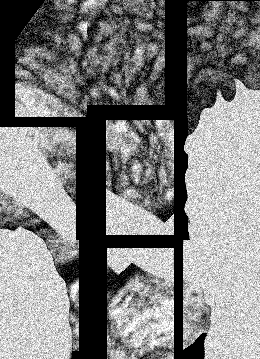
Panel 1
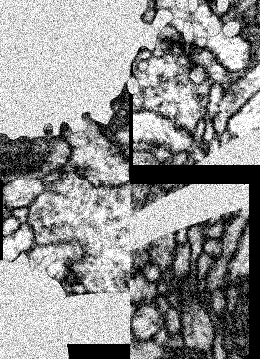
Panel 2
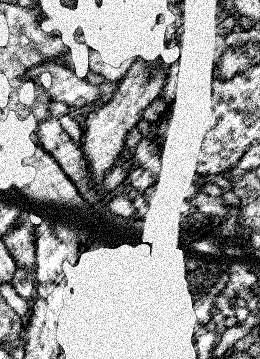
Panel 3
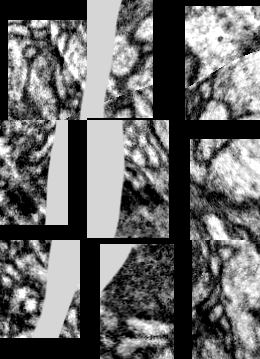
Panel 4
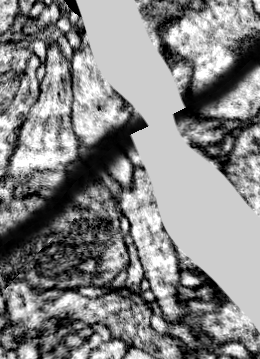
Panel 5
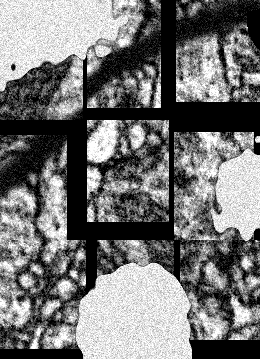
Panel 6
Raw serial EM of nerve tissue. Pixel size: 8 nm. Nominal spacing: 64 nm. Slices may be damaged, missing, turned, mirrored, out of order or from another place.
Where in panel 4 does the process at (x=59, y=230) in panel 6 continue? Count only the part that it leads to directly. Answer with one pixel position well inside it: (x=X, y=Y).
(x=242, y=289)

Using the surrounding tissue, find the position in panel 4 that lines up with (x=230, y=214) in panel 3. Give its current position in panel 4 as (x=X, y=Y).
(x=24, y=170)

